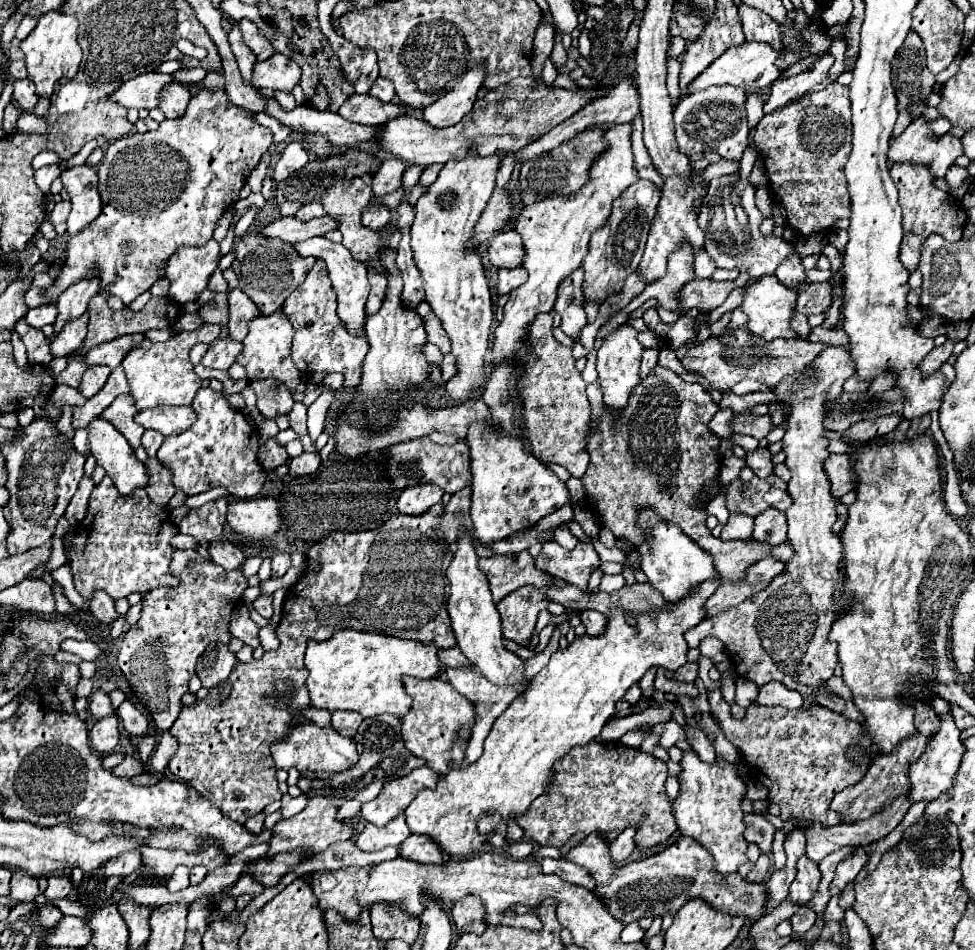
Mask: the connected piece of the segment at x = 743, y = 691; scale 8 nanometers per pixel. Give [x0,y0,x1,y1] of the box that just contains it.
[735,678,759,708]

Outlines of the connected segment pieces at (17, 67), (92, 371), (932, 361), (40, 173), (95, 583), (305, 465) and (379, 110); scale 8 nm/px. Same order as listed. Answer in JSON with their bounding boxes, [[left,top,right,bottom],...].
[[9,60,27,80],[79,366,111,398],[923,338,955,372],[35,165,61,194],[67,476,179,600],[289,452,321,476],[339,94,405,126]]

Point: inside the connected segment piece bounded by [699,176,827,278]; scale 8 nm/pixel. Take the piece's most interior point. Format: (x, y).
(729, 218)

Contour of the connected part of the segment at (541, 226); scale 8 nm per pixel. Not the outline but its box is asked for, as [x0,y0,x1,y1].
[493,124,639,366]

